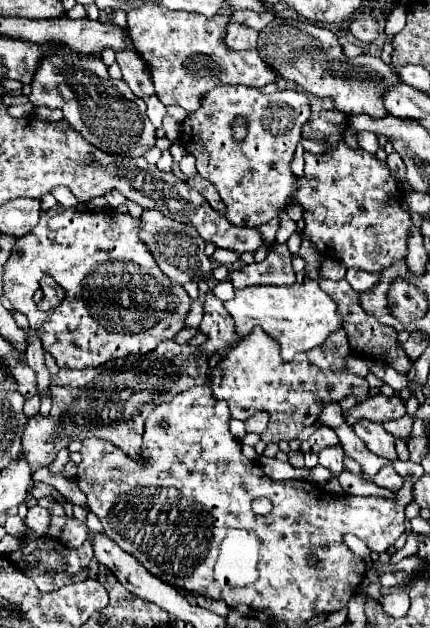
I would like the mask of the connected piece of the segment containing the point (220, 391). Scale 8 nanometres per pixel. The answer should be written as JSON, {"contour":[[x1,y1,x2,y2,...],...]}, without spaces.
{"contour":[[258,327,242,339,232,351,230,357,224,357,210,379,210,387,216,399,226,399,232,419,248,419,256,411,268,411,268,427,261,435,266,443,292,441,298,433,316,423,326,401,340,401,344,397,356,397,364,401,370,393,366,379,354,375,352,371,322,371,310,363,305,353,299,353,290,363,284,363,278,343,270,339]]}

